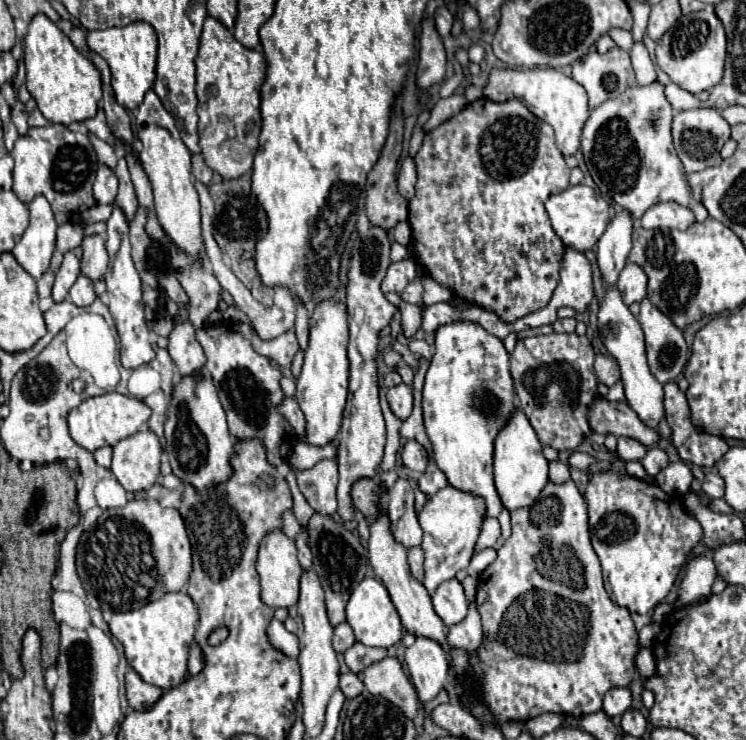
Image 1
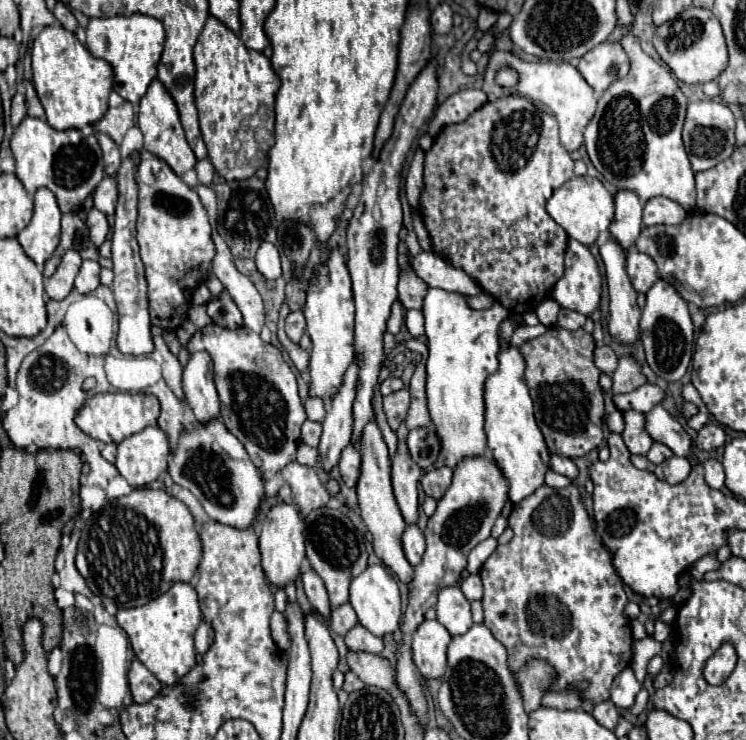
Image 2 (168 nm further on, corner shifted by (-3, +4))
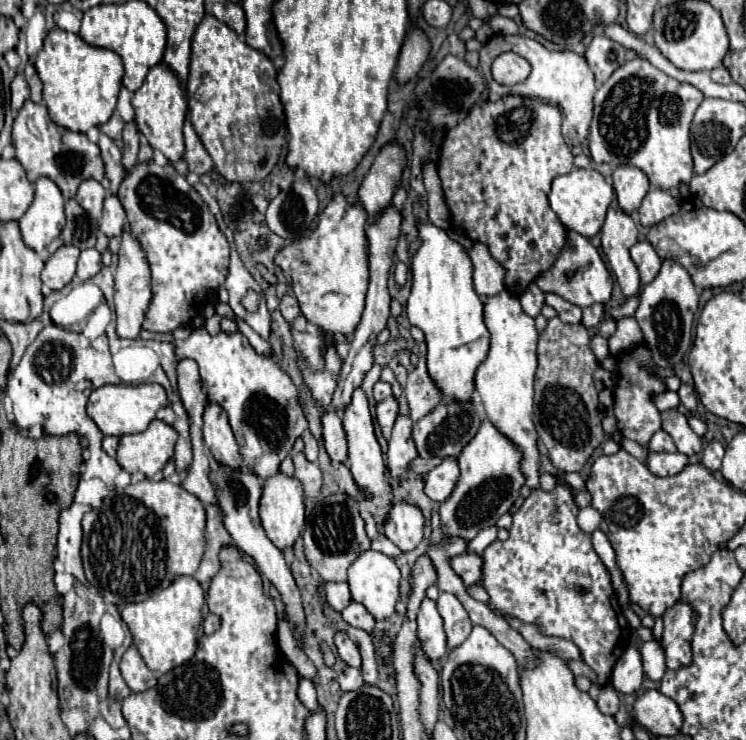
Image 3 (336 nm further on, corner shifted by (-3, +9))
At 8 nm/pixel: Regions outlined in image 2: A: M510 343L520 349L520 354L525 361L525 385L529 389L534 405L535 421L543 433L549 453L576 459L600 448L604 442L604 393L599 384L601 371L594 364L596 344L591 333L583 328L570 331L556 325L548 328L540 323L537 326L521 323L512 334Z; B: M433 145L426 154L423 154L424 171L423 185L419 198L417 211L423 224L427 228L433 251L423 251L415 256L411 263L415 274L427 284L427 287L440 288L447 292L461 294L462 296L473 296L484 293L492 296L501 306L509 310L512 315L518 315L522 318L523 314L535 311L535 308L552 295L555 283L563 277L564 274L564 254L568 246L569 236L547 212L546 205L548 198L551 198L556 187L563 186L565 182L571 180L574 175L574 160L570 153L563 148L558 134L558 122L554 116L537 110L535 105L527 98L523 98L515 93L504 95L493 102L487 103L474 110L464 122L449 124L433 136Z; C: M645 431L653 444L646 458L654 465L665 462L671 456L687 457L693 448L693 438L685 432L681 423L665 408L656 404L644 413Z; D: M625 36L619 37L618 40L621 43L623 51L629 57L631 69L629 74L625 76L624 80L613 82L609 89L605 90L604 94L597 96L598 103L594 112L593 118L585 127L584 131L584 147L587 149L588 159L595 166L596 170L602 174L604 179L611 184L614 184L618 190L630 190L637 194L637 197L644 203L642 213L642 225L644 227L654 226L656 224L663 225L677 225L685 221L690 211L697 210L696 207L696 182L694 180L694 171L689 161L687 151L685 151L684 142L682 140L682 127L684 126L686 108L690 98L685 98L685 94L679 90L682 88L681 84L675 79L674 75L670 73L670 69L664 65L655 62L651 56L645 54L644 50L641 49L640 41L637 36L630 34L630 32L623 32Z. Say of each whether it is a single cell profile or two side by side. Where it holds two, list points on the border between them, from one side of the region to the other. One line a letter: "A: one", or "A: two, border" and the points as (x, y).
A: two, border (548, 329), (542, 334), (528, 339), (520, 348)
B: two, border (432, 251), (454, 267), (462, 269), (478, 285), (482, 292)
C: two, border (653, 441), (664, 443), (673, 455)
D: two, border (644, 203), (651, 197), (662, 195), (678, 201), (689, 211)

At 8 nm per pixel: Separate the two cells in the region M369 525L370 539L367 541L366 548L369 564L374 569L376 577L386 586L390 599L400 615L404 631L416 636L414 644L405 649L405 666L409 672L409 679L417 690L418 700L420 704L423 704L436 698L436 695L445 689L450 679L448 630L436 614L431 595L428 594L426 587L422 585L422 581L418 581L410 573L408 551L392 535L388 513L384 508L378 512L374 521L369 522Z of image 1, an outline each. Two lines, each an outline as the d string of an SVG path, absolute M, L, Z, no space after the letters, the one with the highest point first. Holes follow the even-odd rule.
M384 508L378 512L378 516L376 516L374 521L369 522L369 525L370 539L367 541L368 547L366 548L369 564L374 569L376 577L386 586L390 599L392 599L394 607L400 615L404 631L408 631L416 637L432 638L448 652L448 630L444 627L442 619L436 614L432 605L431 595L428 594L426 587L422 585L422 581L418 581L410 573L407 559L408 551L392 535L388 513L385 512Z
M416 637L412 646L405 649L405 663L409 672L409 679L417 690L420 704L429 702L445 689L449 679L449 653L436 640L426 637Z

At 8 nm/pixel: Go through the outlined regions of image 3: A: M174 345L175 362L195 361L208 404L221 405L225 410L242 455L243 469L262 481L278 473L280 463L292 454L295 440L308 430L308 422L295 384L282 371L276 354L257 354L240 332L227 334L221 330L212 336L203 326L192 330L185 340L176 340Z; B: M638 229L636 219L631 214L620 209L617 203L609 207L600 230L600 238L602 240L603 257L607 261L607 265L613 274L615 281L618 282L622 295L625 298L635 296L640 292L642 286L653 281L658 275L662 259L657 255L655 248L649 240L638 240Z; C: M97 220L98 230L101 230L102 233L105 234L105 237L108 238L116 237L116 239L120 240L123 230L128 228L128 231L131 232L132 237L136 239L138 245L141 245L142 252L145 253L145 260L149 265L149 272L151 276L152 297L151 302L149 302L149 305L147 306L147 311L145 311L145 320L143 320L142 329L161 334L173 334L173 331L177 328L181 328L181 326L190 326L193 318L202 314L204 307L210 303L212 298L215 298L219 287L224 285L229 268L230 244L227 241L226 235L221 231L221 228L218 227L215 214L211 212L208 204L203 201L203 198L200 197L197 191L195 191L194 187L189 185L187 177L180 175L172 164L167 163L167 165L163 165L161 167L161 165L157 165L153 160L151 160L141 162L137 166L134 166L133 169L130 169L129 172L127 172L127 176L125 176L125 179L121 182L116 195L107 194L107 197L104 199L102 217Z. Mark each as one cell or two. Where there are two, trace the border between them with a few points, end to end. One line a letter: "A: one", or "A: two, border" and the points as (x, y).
A: one
B: two, border (638, 240), (630, 248), (629, 256), (637, 269), (642, 285)
C: two, border (116, 195), (126, 214), (128, 227)

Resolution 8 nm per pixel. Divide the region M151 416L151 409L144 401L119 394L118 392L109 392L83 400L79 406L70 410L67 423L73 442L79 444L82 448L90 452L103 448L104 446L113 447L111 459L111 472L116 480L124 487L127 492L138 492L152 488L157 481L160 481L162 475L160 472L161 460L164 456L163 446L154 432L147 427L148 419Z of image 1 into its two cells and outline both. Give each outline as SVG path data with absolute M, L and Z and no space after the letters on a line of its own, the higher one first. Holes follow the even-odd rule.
M105 392L101 396L83 400L79 406L72 408L67 423L73 442L94 453L104 446L114 447L120 440L132 436L147 425L150 416L151 409L144 401L118 392Z
M145 426L132 436L127 436L115 444L111 459L111 472L127 492L148 490L162 477L160 464L163 456L164 451L160 440L154 432L149 430L149 427Z

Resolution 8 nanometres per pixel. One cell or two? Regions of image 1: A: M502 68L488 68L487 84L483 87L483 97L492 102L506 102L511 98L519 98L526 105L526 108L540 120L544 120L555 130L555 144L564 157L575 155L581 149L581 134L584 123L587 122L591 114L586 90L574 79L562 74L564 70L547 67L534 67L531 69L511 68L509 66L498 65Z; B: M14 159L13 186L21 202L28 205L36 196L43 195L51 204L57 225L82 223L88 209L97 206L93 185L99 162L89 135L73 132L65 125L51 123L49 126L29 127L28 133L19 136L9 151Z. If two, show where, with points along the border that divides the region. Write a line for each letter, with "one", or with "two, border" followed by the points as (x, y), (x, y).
A: one
B: one

